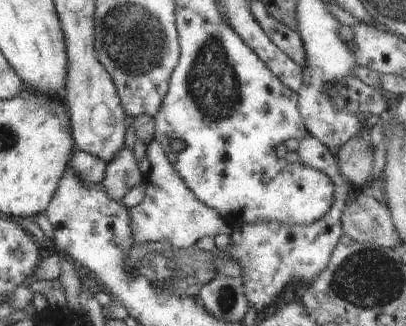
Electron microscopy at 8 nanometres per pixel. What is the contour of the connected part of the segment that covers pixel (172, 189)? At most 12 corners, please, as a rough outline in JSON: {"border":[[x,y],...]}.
{"border":[[158,141],[146,149],[144,201],[132,207],[136,244],[190,249],[231,236],[184,185]]}

